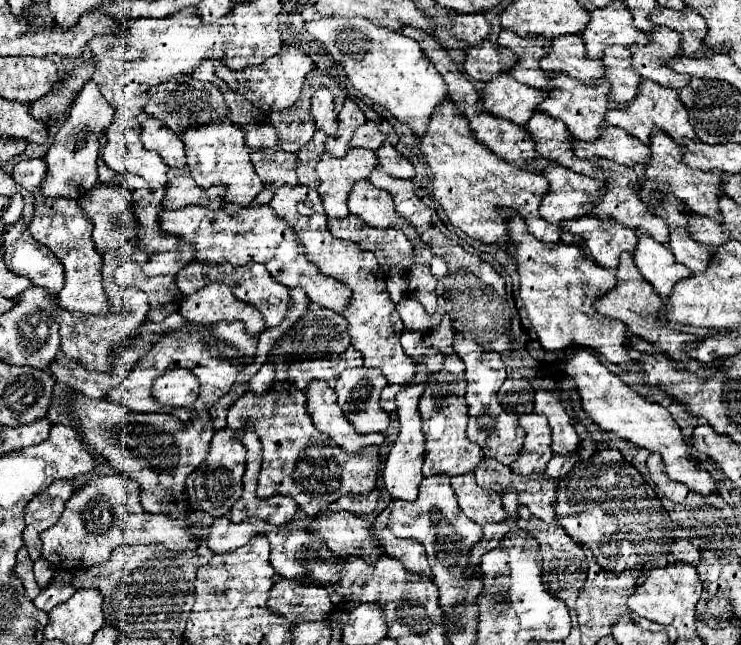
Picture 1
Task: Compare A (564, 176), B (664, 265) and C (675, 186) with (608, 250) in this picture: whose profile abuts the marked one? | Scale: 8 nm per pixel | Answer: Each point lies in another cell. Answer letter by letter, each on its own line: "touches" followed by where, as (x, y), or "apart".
A: touches (575, 218)
B: touches (636, 243)
C: apart

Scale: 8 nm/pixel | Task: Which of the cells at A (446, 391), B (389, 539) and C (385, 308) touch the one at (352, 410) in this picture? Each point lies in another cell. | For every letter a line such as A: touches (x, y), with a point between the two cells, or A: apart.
A: apart
B: apart
C: touches (380, 370)

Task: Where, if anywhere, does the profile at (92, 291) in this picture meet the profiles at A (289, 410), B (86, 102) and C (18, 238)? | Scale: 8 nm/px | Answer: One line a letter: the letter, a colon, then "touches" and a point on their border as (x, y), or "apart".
A: apart
B: touches (49, 196)
C: touches (53, 255)

